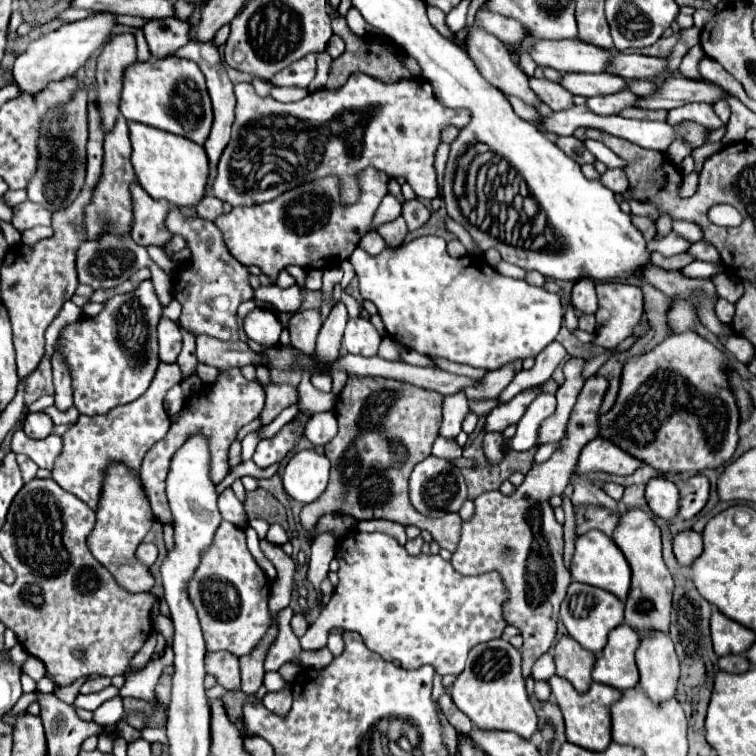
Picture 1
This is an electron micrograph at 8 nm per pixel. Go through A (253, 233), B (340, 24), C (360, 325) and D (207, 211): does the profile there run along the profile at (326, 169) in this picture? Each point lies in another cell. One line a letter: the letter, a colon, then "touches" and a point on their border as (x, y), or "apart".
A: touches (289, 190)
B: touches (370, 76)
C: apart
D: touches (216, 196)

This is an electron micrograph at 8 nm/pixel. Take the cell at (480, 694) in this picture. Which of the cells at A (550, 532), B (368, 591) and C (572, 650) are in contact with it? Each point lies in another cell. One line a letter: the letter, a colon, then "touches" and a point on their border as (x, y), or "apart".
A: touches (521, 664)
B: touches (474, 646)
C: apart

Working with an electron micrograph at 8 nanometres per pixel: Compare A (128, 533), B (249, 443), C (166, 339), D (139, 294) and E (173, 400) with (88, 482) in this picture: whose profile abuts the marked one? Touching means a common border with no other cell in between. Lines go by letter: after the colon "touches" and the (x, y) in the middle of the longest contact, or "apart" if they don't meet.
A: touches (103, 472)
B: apart
C: touches (167, 362)
D: touches (127, 402)
E: touches (164, 399)

